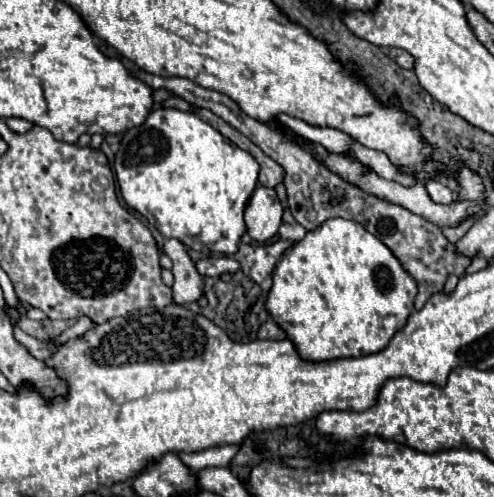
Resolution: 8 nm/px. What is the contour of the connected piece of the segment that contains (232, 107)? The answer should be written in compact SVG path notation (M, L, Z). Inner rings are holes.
M138 73L138 77L144 83L148 83L152 89L164 87L164 89L172 91L174 95L186 99L188 103L196 105L196 107L210 109L214 115L222 117L228 125L232 125L242 135L246 135L252 143L256 143L268 157L272 157L286 173L284 175L284 185L286 185L286 191L288 191L288 207L290 207L294 219L302 227L306 227L308 231L316 229L318 225L322 225L326 219L332 219L332 217L342 217L342 219L352 219L352 221L362 223L366 231L376 235L390 251L394 251L394 255L400 259L404 269L414 277L414 281L418 285L416 309L424 307L424 303L434 293L444 289L446 277L450 273L454 273L458 277L464 275L464 269L468 267L470 257L458 255L454 245L442 235L440 227L436 227L434 223L426 221L420 215L414 215L412 211L408 211L408 209L404 209L400 205L392 205L388 201L382 201L382 199L378 199L374 195L364 193L356 185L350 185L350 183L342 181L338 175L334 175L324 165L320 165L308 149L304 149L298 143L290 141L282 131L244 115L244 111L240 111L240 107L236 107L236 103L232 99L228 99L226 95L222 95L218 91L204 89L204 87L192 83L190 79L182 79L182 77L166 77L166 79L162 79L162 77L150 75L150 73Z

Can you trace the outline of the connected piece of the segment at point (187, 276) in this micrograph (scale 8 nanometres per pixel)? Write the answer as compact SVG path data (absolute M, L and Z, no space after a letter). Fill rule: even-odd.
M178 239L164 241L164 253L172 259L172 273L174 273L174 303L186 305L198 301L202 297L204 281L196 271L192 259L186 253L186 247Z

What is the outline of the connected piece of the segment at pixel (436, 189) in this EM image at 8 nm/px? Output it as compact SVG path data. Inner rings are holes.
M428 181L426 189L436 203L452 203L454 201L454 193L446 185L442 185L440 181Z

